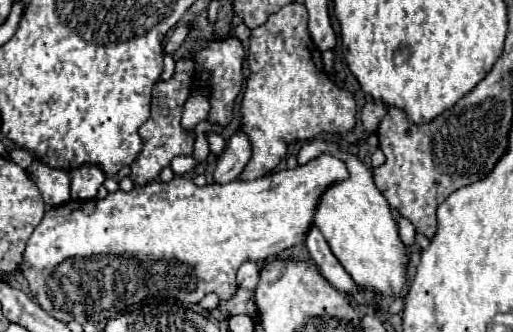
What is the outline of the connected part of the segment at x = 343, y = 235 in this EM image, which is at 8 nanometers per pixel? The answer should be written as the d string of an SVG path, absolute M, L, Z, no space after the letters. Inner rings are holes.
M318 140L300 148L298 162L304 164L316 158L318 154L340 156L340 160L348 164L350 178L340 184L334 184L332 188L328 188L328 192L324 192L316 208L314 226L320 228L332 254L338 258L344 270L352 276L356 286L372 290L376 294L392 294L392 296L402 294L408 278L406 244L398 234L398 224L392 216L392 210L384 200L382 192L376 188L370 170L356 156L346 154L334 144L318 142Z

